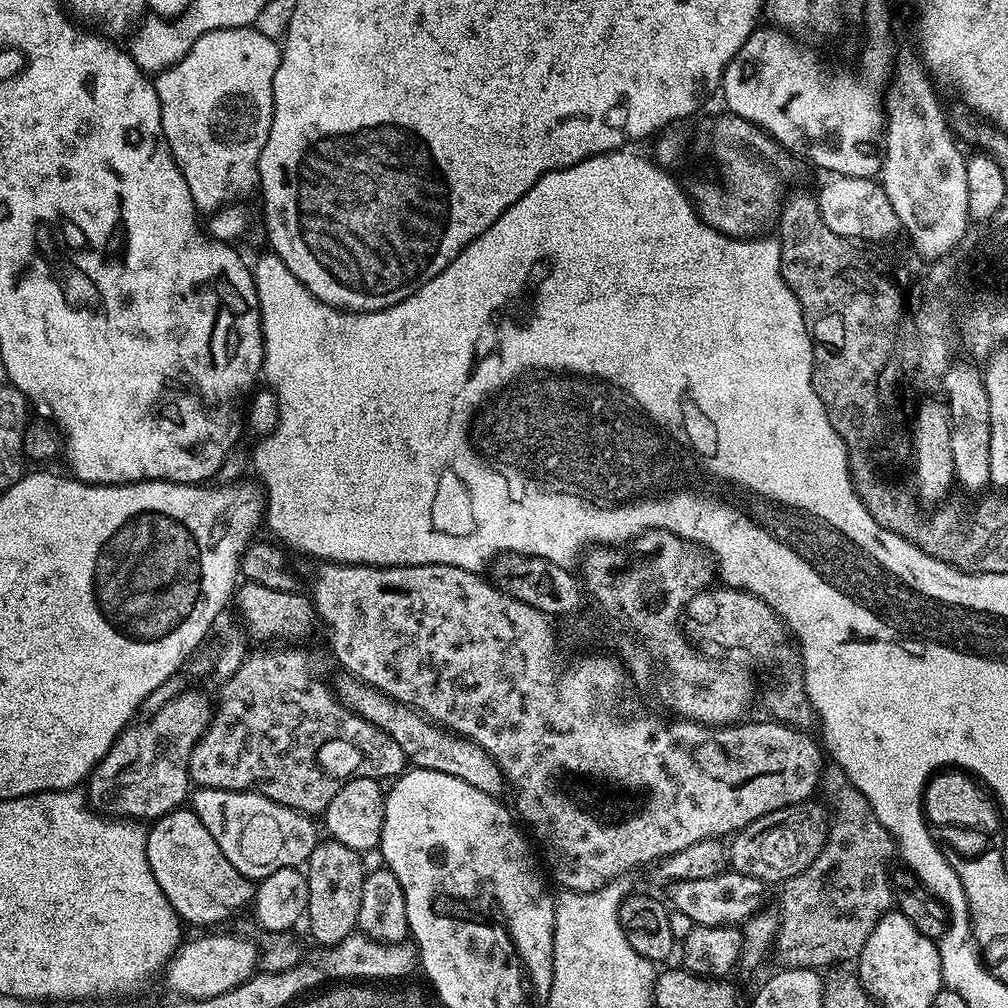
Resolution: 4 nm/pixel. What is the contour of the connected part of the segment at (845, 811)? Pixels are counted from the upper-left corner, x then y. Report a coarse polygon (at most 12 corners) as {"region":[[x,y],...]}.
{"region":[[829,763],[824,848],[780,889],[781,965],[859,961],[896,841]]}

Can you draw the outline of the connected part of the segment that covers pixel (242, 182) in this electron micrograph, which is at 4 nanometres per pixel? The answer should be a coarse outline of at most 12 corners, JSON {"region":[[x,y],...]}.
{"region":[[202,34],[155,77],[201,213],[258,184],[282,48]]}

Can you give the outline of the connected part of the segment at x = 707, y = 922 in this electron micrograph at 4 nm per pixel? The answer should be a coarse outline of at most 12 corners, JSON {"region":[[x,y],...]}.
{"region":[[725,870],[677,881],[671,907],[693,925],[743,925],[766,884]]}

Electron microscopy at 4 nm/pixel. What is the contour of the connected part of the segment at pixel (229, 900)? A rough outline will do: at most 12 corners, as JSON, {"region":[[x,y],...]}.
{"region":[[192,809],[147,833],[151,873],[183,923],[253,903]]}

